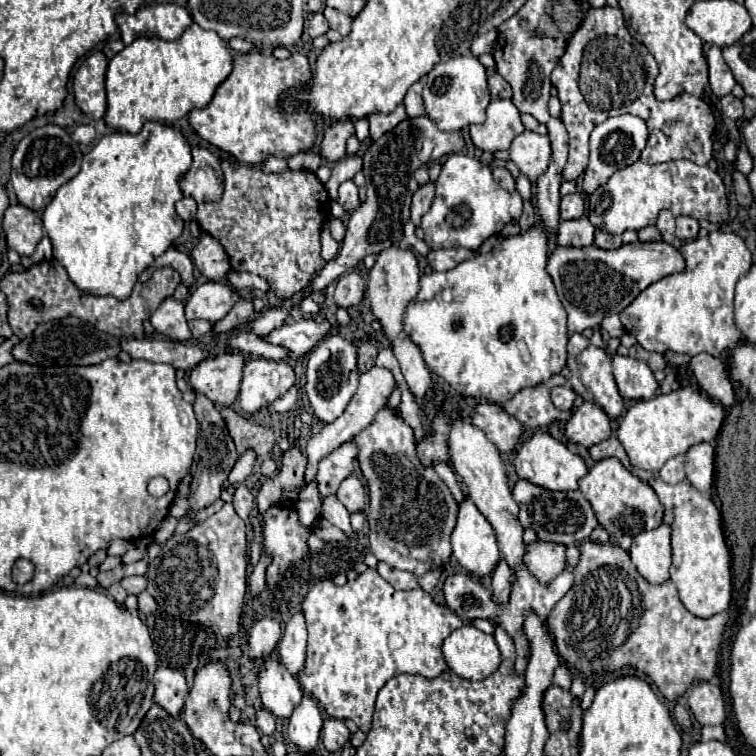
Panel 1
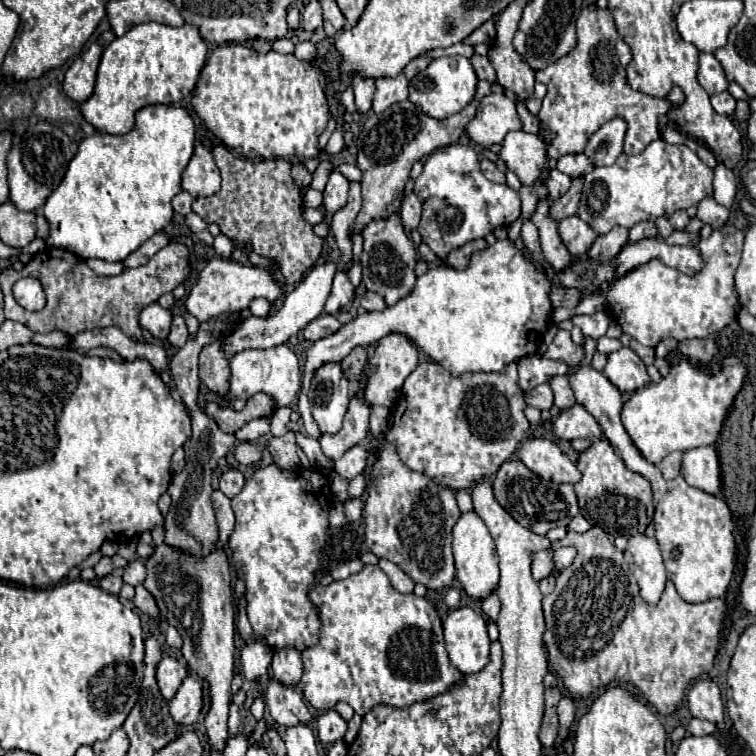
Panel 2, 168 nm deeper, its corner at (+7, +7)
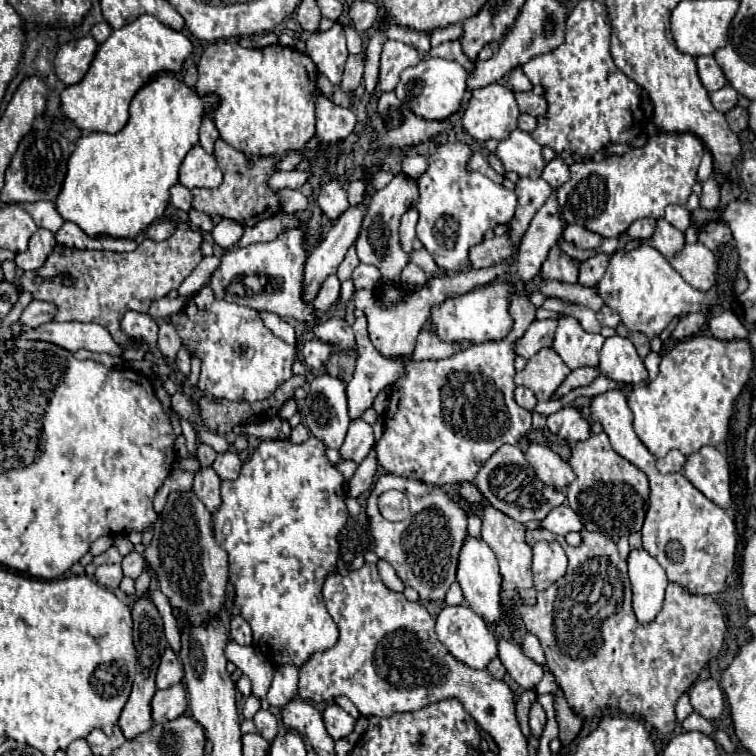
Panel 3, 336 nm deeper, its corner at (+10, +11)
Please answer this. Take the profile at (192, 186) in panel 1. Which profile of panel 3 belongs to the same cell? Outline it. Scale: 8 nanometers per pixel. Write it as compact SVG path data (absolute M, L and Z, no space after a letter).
M194 146L180 166L180 184L186 188L216 188L220 182L222 170L216 158L202 146Z

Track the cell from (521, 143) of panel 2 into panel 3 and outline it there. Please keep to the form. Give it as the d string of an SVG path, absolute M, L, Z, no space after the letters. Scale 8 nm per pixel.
M512 130L506 140L496 148L496 156L506 170L516 172L520 178L540 178L546 162L540 154L542 146L522 130Z

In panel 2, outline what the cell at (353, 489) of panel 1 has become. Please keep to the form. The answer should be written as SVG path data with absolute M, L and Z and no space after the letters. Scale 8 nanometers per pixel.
M355 446L351 450L347 450L339 460L335 460L335 472L345 478L347 482L353 480L355 476L359 476L365 470L367 464L367 452L363 446Z

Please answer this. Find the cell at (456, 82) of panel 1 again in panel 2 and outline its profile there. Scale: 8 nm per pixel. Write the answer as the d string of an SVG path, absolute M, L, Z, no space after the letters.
M463 56L435 58L423 72L419 72L409 82L409 100L415 106L419 106L427 116L435 120L445 120L447 116L461 112L465 106L469 106L475 100L477 82L479 80L469 58L463 58Z

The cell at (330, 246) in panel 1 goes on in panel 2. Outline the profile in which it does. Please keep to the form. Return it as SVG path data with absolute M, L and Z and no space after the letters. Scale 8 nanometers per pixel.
M303 208L303 218L309 222L309 224L313 224L313 226L317 226L317 224L321 224L323 222L323 210L321 208Z

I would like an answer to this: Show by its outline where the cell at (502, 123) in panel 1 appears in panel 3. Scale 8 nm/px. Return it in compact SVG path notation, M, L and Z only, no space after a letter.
M492 82L472 90L472 98L462 116L462 126L478 142L486 142L490 138L506 140L516 128L518 116L520 110L514 92L498 82Z

